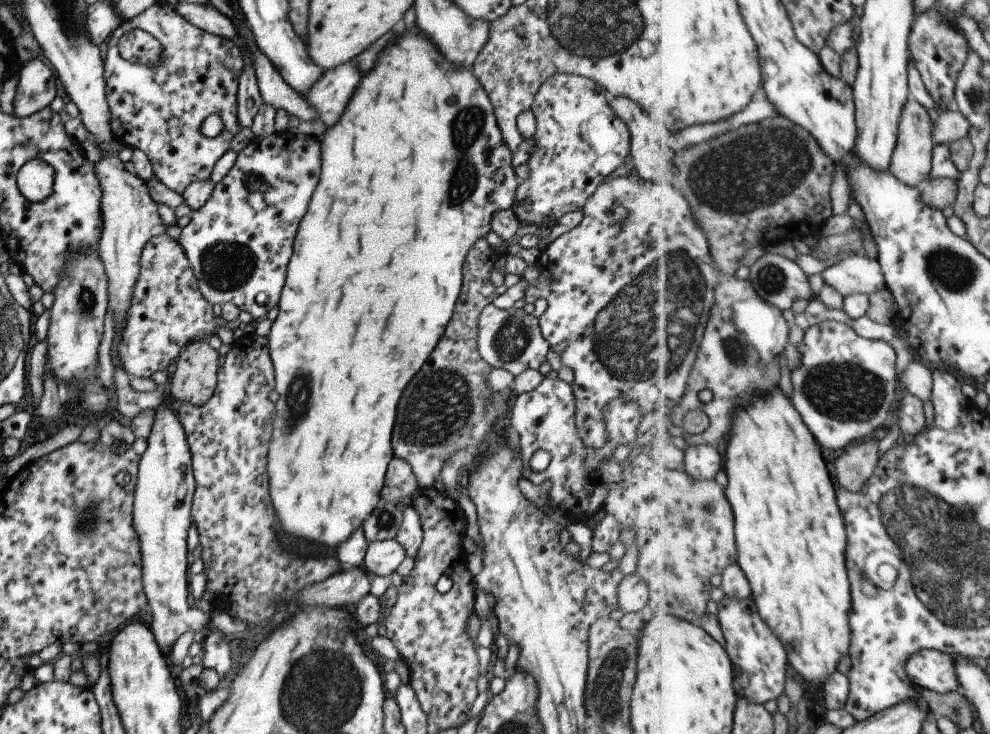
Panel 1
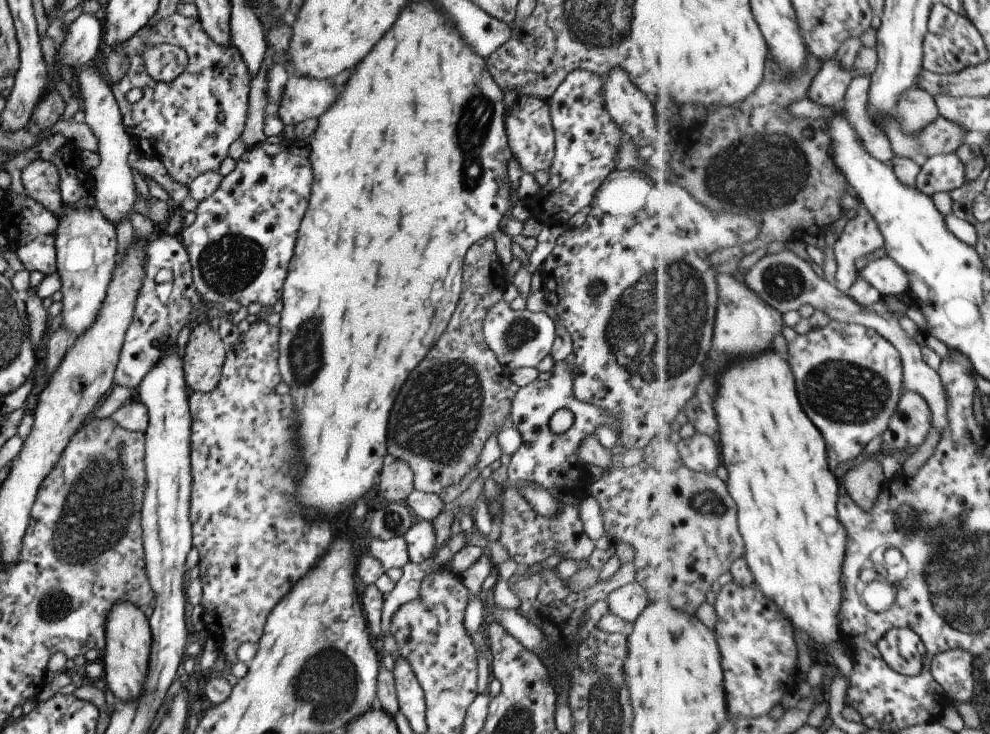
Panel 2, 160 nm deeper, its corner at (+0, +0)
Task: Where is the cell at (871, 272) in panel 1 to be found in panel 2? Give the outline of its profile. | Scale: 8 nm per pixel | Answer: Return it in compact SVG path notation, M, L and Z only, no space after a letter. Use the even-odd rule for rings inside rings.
M889 256L867 262L858 271L858 276L866 278L885 297L894 297L910 290L908 272Z

